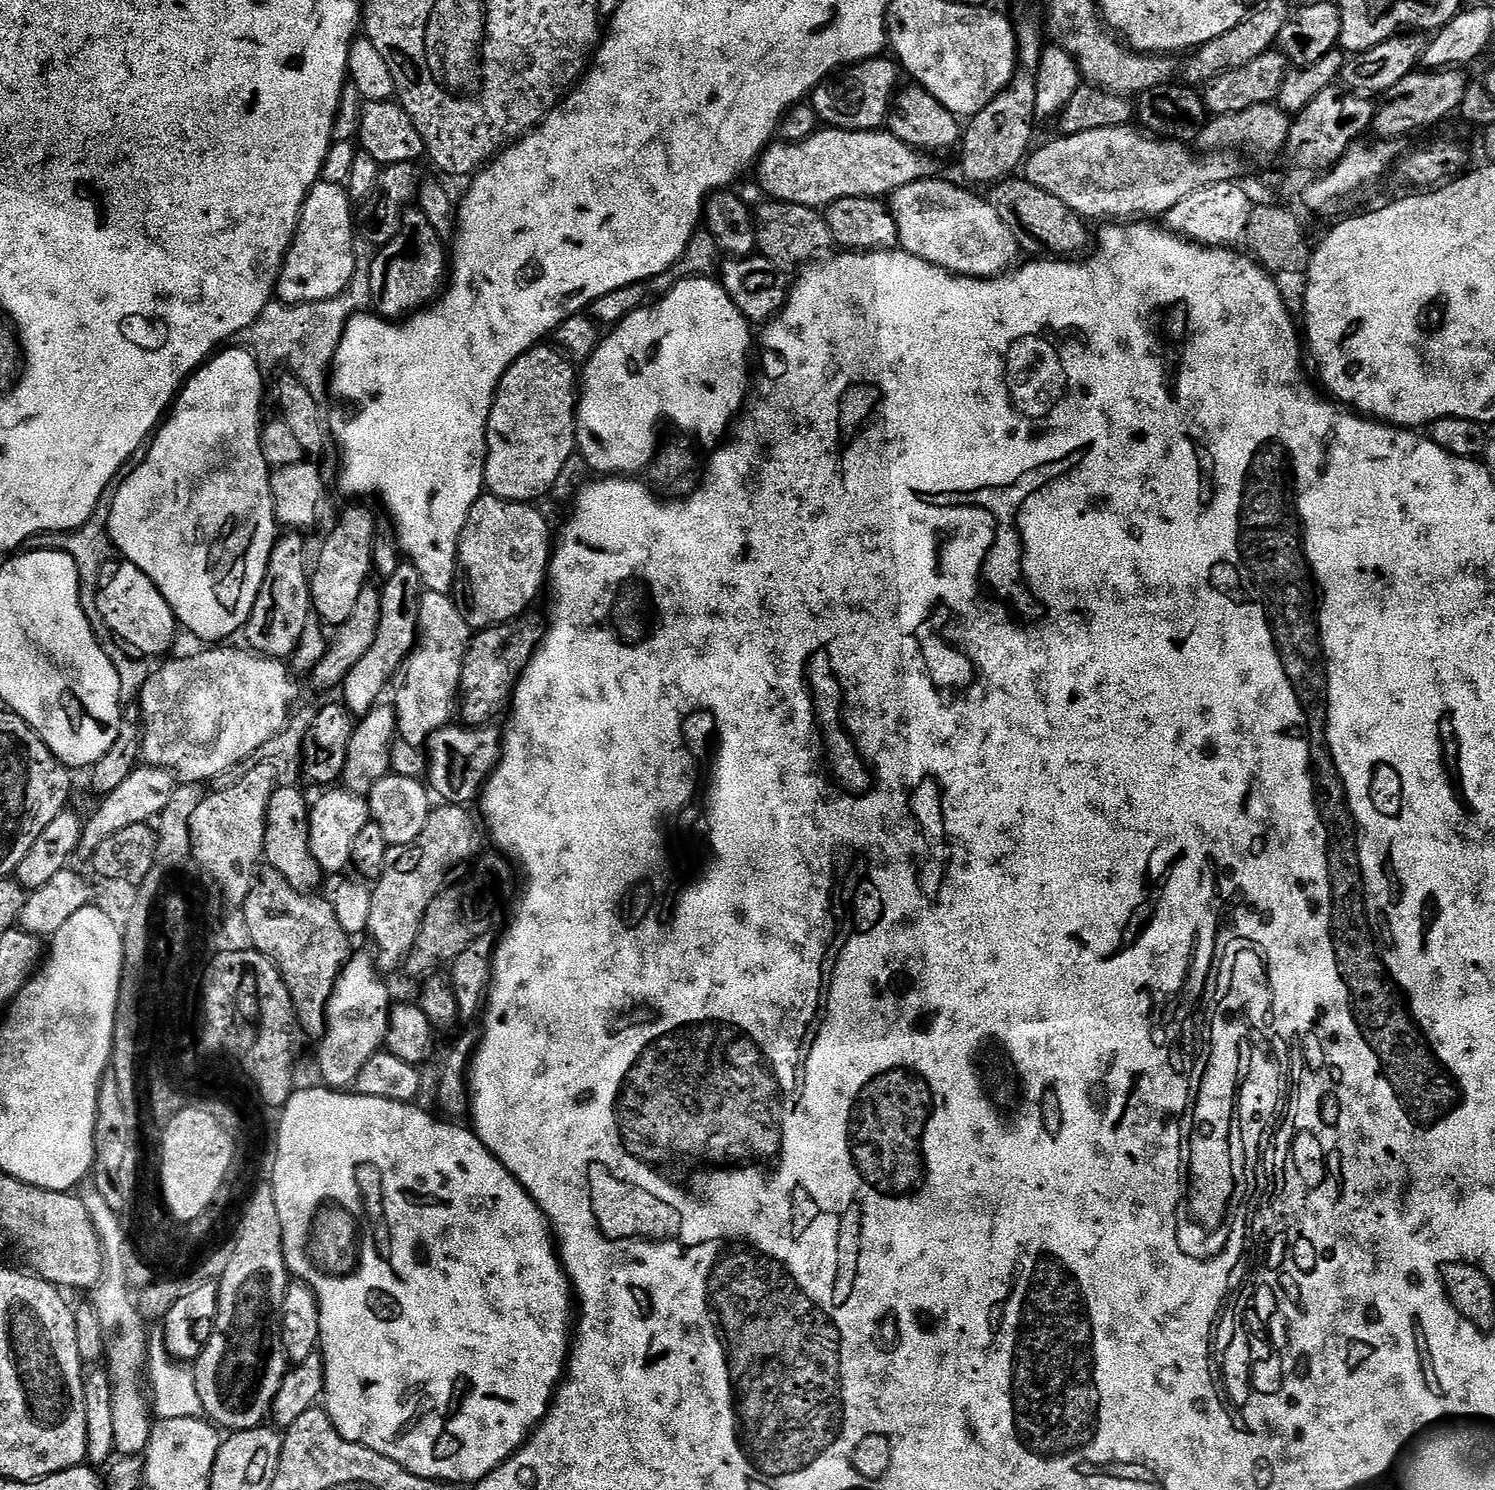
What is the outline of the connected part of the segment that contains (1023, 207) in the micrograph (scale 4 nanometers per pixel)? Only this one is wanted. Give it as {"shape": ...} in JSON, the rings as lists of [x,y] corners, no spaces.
{"shape":[[[1009,178],[991,185],[987,189],[986,199],[998,212],[998,218],[1002,218],[1006,226],[1010,226],[1021,249],[1025,253],[1032,252],[1028,254],[1036,258],[1076,258],[1087,253],[1090,248],[1090,236],[1088,240],[1089,225],[1085,217],[1070,210],[1070,206],[1066,206],[1066,202],[1059,198],[1054,198],[1054,194],[1038,190],[1038,186],[1031,184],[1028,179],[1016,179]]]}

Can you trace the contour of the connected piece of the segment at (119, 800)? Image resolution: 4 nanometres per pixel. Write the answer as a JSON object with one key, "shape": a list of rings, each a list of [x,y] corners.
{"shape":[[[137,766],[130,774],[130,778],[126,778],[126,782],[122,782],[122,786],[118,786],[118,790],[107,793],[101,799],[104,801],[97,806],[96,813],[90,818],[87,817],[80,848],[83,851],[86,850],[85,853],[91,854],[98,846],[102,846],[102,842],[106,842],[106,838],[118,834],[118,830],[126,830],[126,826],[152,822],[159,812],[167,810],[176,784],[178,785],[177,777],[164,768]]]}

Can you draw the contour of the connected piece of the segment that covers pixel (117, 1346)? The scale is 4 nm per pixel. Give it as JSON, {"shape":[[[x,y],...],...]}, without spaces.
{"shape":[[[110,1276],[101,1279],[95,1289],[94,1303],[106,1337],[106,1370],[113,1390],[114,1449],[121,1456],[137,1456],[145,1451],[154,1425],[149,1399],[142,1390],[149,1341],[144,1340],[146,1321],[139,1314],[133,1293],[128,1293],[122,1277]]]}

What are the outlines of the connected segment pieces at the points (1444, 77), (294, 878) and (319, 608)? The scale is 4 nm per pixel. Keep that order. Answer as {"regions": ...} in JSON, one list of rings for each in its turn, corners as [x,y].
{"regions":[[[[1442,68],[1439,70],[1417,70],[1411,72],[1398,86],[1394,86],[1386,94],[1386,99],[1377,107],[1376,116],[1372,119],[1371,131],[1381,140],[1389,142],[1399,141],[1399,136],[1408,136],[1411,132],[1420,132],[1423,128],[1432,128],[1435,124],[1443,122],[1447,116],[1456,116],[1459,113],[1462,102],[1466,98],[1466,90],[1470,83],[1467,71],[1459,68]]],[[[278,786],[272,792],[270,806],[266,810],[266,838],[263,859],[267,867],[273,868],[294,890],[315,893],[322,879],[322,873],[314,854],[310,850],[310,830],[308,829],[309,797],[304,797],[296,788]]],[[[356,502],[340,516],[340,521],[332,528],[332,533],[324,540],[320,548],[320,557],[310,572],[312,586],[312,606],[315,615],[321,616],[331,626],[339,626],[350,618],[354,605],[358,602],[358,594],[369,583],[368,575],[373,575],[372,543],[374,542],[377,513],[363,508],[363,503]]]]}

